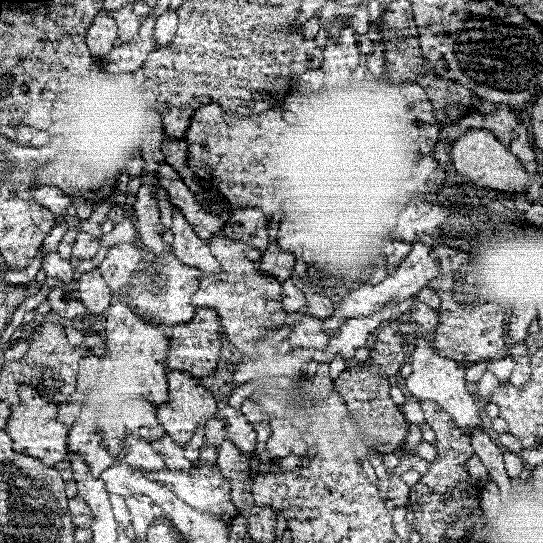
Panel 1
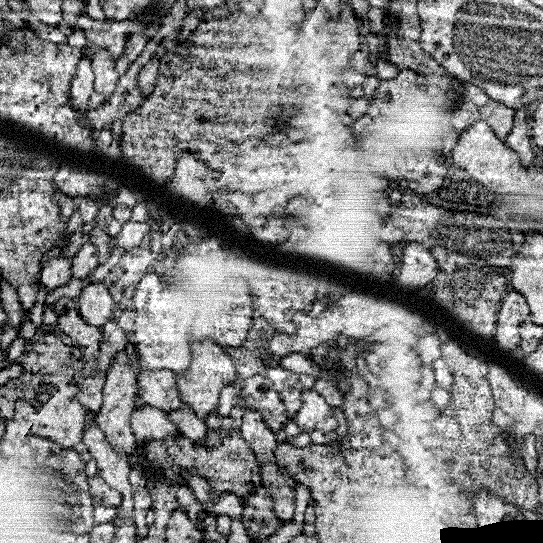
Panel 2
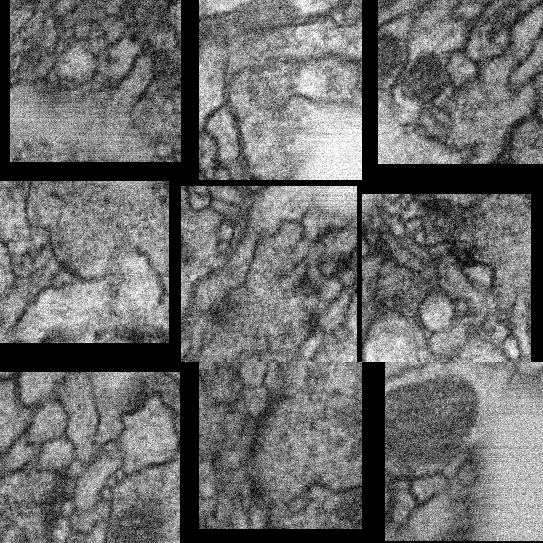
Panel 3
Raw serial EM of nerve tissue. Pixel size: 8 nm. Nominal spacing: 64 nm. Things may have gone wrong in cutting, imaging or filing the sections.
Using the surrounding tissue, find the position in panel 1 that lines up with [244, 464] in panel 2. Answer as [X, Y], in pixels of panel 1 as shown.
[221, 489]

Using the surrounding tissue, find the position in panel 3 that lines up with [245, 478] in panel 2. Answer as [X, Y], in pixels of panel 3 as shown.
[149, 120]

